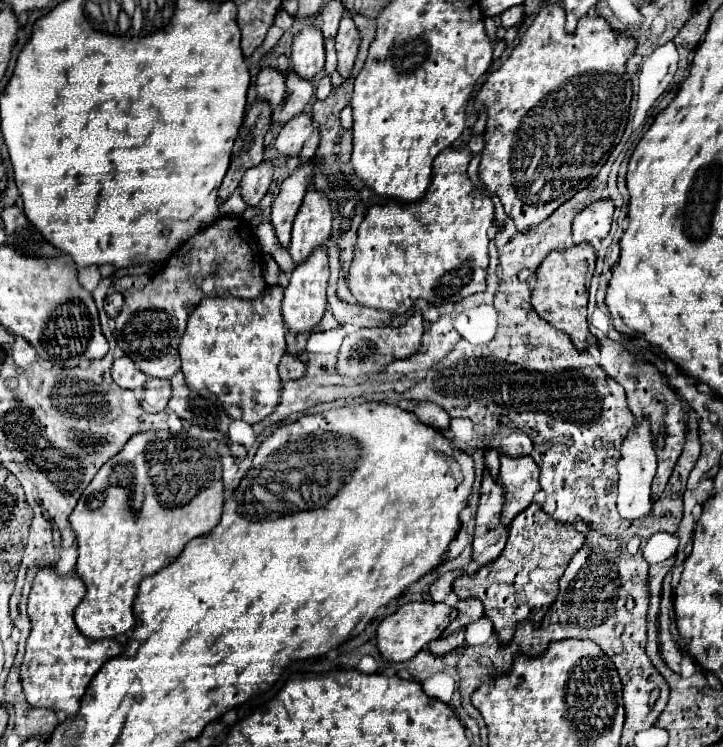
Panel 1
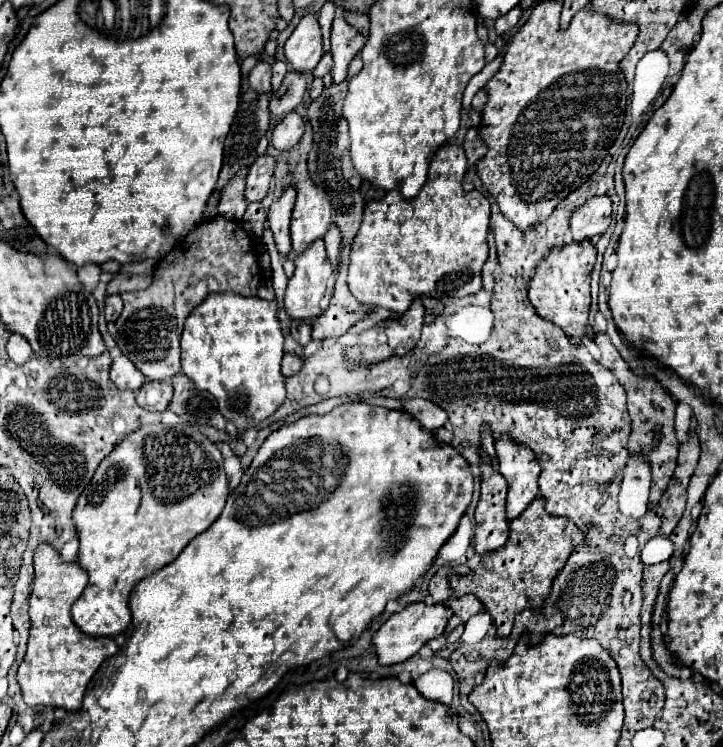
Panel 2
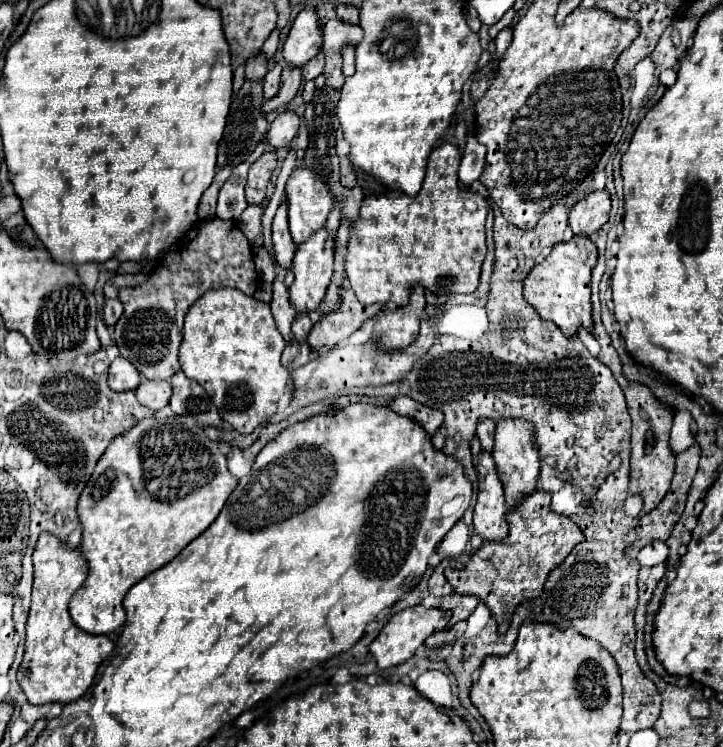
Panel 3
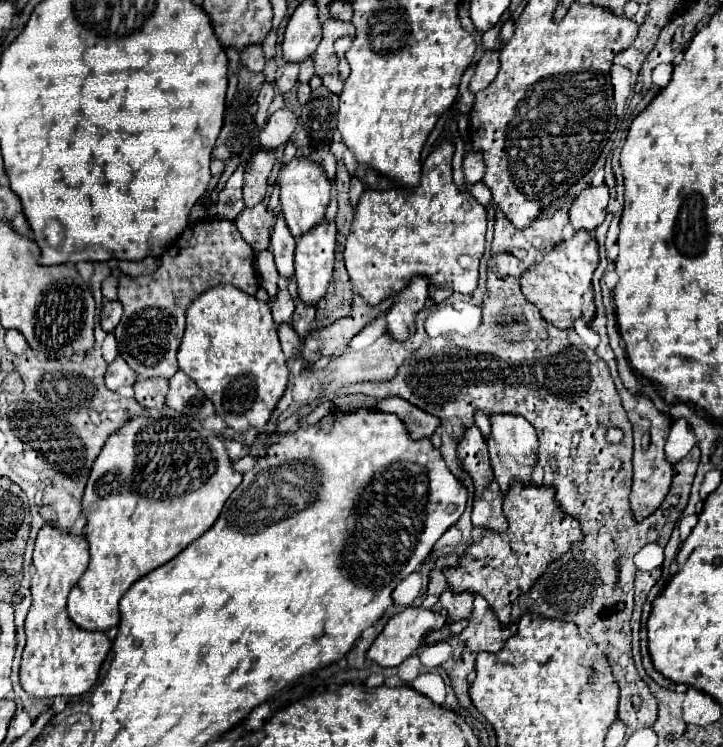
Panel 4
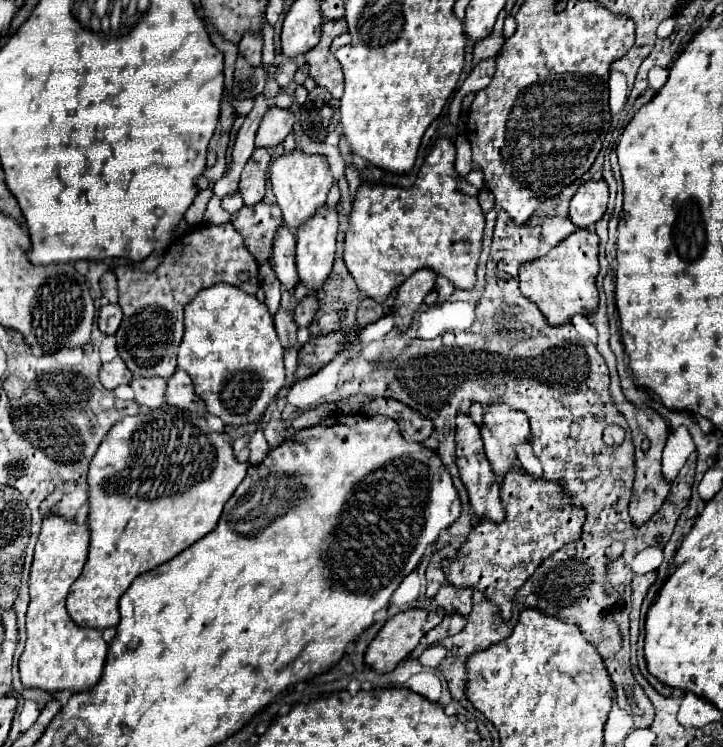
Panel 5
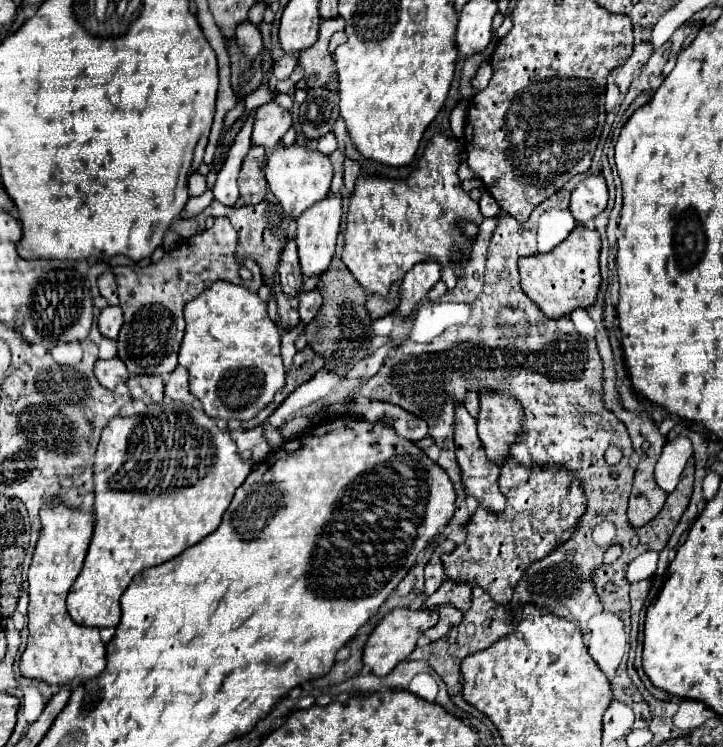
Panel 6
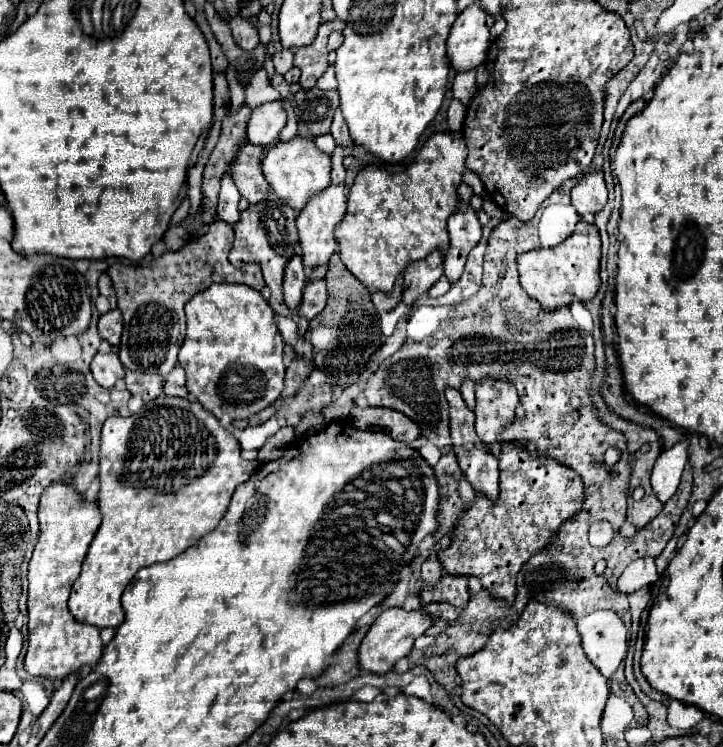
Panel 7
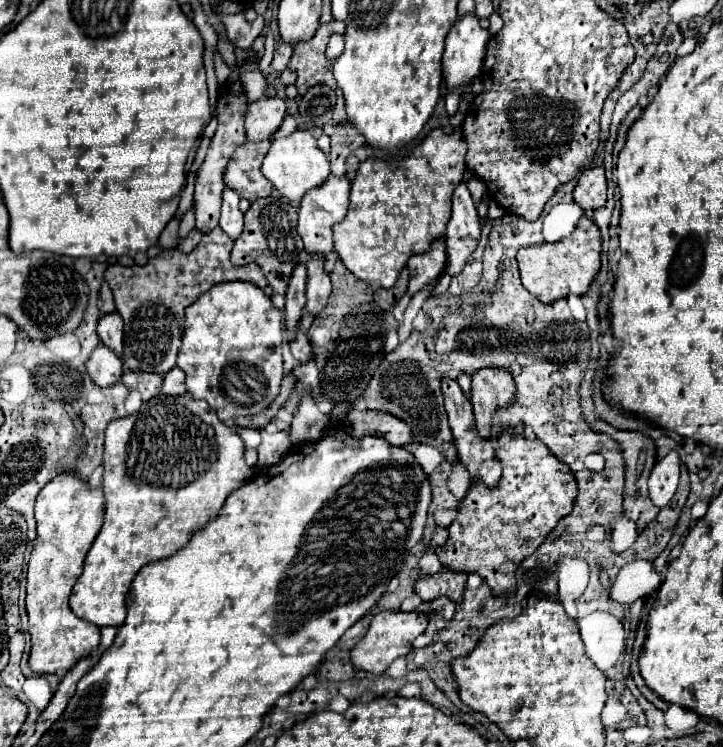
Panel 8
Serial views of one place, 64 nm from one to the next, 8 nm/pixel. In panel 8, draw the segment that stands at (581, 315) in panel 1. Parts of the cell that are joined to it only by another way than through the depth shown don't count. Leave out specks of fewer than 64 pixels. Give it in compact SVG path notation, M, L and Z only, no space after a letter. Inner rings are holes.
M582 216L572 236L554 244L522 248L516 260L520 266L522 286L540 302L554 304L562 298L568 298L570 294L582 296L588 292L590 284L596 280L596 274L600 270L600 230L590 218Z

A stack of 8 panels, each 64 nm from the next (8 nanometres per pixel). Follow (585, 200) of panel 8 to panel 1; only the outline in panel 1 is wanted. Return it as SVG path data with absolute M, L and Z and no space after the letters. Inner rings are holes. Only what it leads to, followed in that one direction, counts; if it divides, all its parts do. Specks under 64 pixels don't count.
M598 200L586 206L572 222L574 244L582 244L582 242L592 244L592 242L604 240L610 232L612 218L614 218L612 200Z

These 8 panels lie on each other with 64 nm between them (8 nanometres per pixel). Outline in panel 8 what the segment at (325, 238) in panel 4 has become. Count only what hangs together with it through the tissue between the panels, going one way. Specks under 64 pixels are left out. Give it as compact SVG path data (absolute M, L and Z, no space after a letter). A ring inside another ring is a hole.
M330 174L330 178L320 188L314 188L312 192L308 192L308 196L304 196L298 210L298 234L304 240L304 250L308 256L326 256L334 250L332 226L346 216L348 192L350 182L346 178L336 178Z

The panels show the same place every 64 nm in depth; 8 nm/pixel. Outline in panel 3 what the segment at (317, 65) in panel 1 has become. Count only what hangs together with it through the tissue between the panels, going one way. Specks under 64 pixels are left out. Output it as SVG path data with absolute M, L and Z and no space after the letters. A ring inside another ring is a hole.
M306 6L294 20L290 34L284 42L284 60L294 66L302 68L322 48L322 30L318 26L318 16L312 6Z

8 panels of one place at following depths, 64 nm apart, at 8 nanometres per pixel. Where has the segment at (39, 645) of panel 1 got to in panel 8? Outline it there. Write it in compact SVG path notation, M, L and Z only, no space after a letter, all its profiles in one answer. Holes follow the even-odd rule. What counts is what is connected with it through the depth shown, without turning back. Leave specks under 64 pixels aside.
M56 476L50 480L36 498L36 530L34 552L28 562L28 586L26 586L26 610L30 618L32 650L28 666L36 674L56 674L58 670L70 670L82 658L98 652L100 628L74 616L68 606L68 596L74 582L82 574L84 558L100 532L104 518L104 496L100 488L90 488L76 476Z

